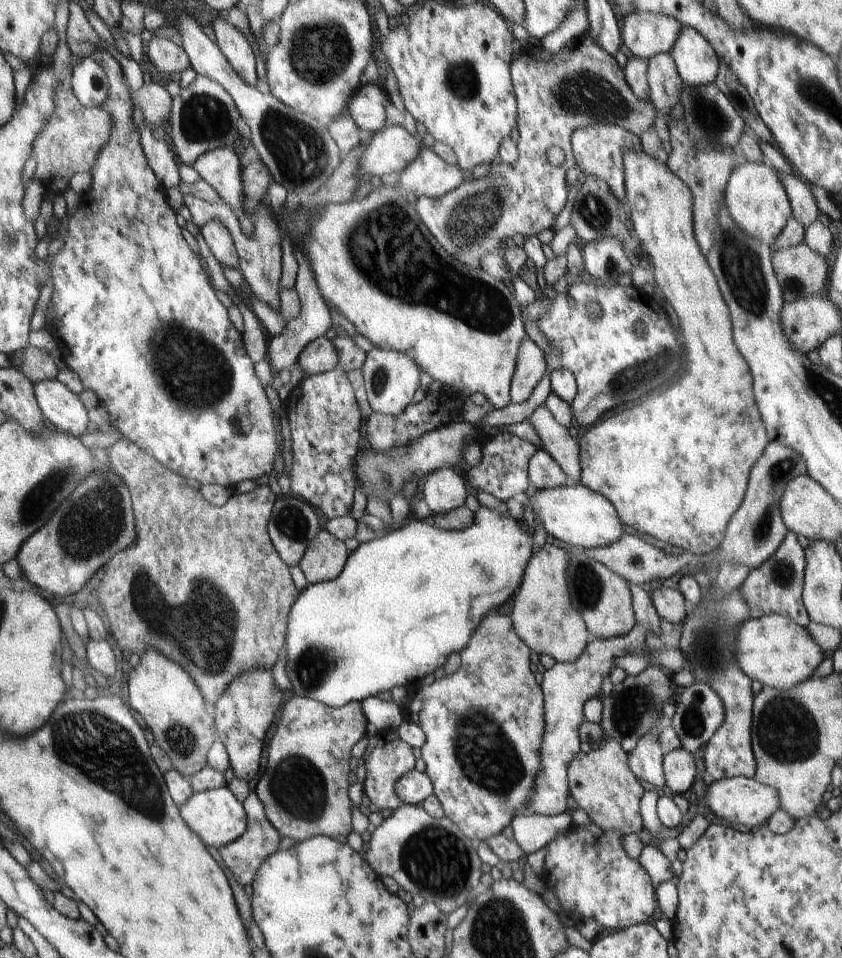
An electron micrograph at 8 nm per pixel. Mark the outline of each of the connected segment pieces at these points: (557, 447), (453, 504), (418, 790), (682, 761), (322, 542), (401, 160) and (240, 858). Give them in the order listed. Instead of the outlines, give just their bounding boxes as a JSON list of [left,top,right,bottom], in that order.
[[528,406,581,477],[418,468,471,514],[394,769,433,805],[663,748,697,795],[299,529,349,584],[358,125,420,177],[217,792,282,888]]

